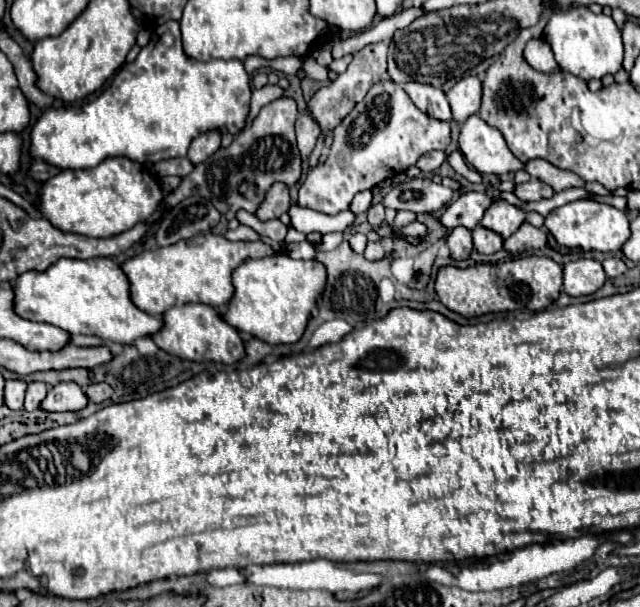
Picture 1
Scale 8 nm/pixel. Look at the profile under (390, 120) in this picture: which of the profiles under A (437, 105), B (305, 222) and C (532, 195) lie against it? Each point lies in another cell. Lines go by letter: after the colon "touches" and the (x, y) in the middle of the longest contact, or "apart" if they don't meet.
A: touches (420, 109)
B: touches (319, 211)
C: apart

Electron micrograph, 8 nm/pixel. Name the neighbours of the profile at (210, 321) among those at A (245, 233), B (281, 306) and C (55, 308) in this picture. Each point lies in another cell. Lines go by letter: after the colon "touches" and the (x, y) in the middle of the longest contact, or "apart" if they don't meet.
A: apart
B: touches (228, 322)
C: touches (162, 327)

